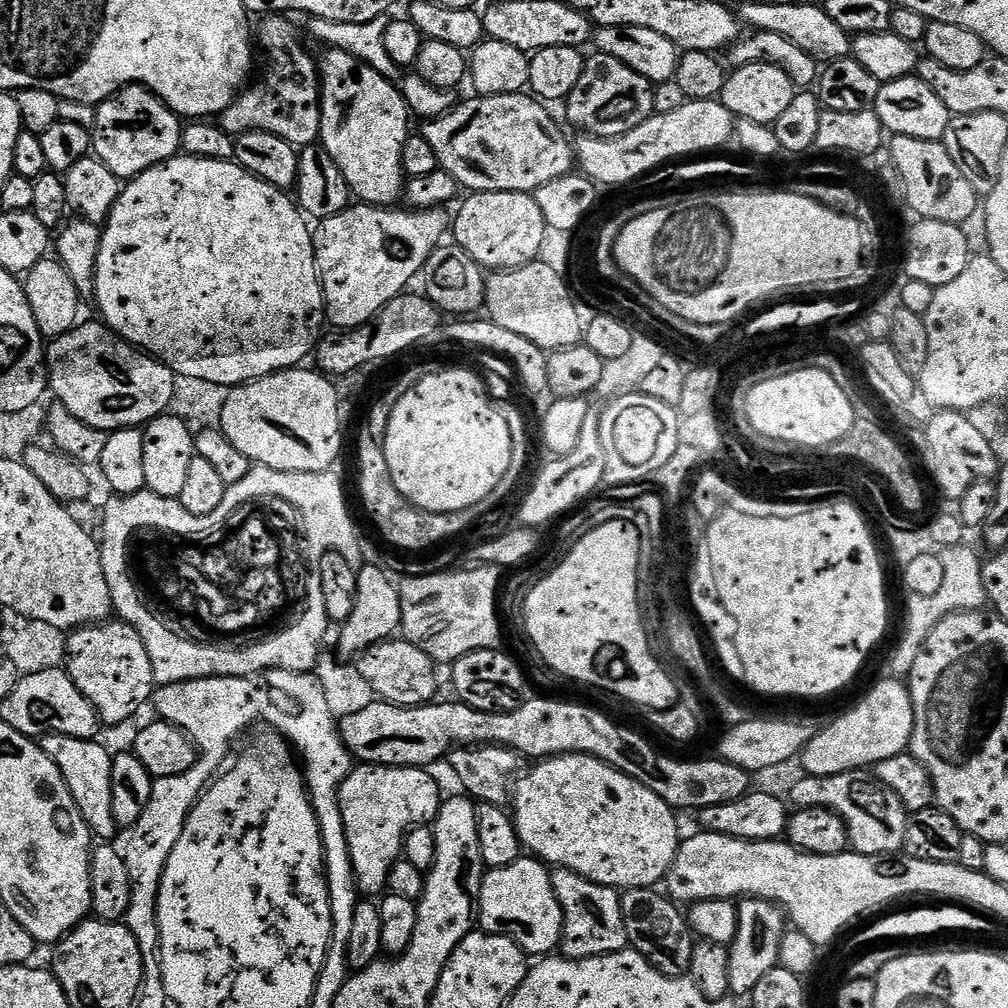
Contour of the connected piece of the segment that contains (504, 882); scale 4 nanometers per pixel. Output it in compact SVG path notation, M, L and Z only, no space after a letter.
M522 858L505 868L484 873L478 924L495 936L508 936L529 957L544 958L561 947L564 939L562 906L552 889L551 871L539 859Z

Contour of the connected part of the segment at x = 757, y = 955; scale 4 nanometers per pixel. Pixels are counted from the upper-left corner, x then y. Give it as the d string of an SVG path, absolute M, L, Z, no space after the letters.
M751 898L741 899L736 913L738 930L730 945L731 995L747 997L752 988L758 986L758 981L780 963L780 947L786 931L786 913L780 905L771 904L769 900Z

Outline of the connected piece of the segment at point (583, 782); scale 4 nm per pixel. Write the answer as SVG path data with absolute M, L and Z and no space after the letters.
M573 752L568 756L550 756L533 768L536 768L533 772L525 771L515 781L510 801L518 838L525 849L533 848L537 852L533 853L545 865L569 868L590 882L617 890L650 888L667 877L680 849L682 835L676 825L677 813L665 800L658 798L654 790L622 774L604 760Z

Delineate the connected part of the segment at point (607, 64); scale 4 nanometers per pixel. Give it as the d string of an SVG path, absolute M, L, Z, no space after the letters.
M596 52L589 55L584 61L582 78L578 78L578 86L570 90L566 101L568 107L568 120L576 128L581 128L581 133L602 138L614 138L634 130L634 126L642 126L656 112L654 106L654 86L642 74L630 70L626 62L618 62L618 58L610 58L610 54Z

